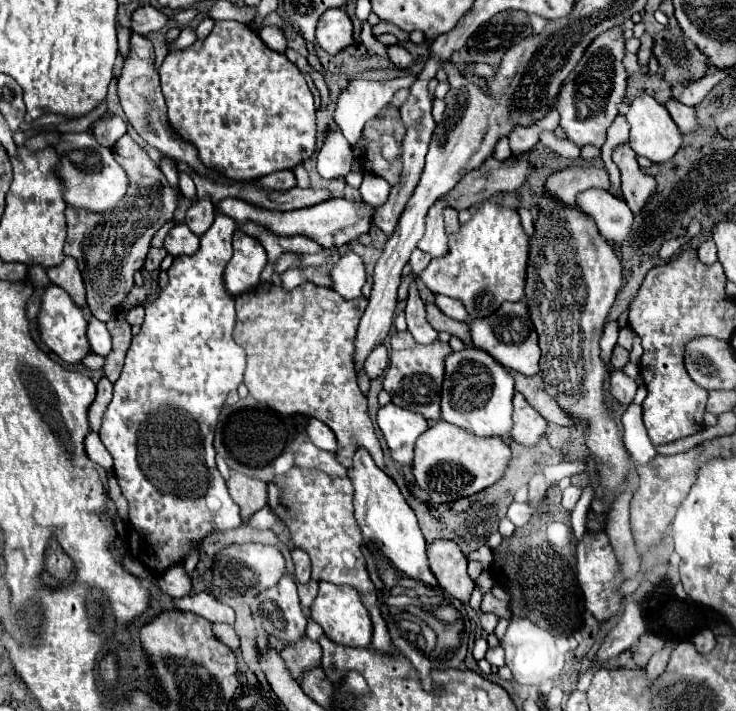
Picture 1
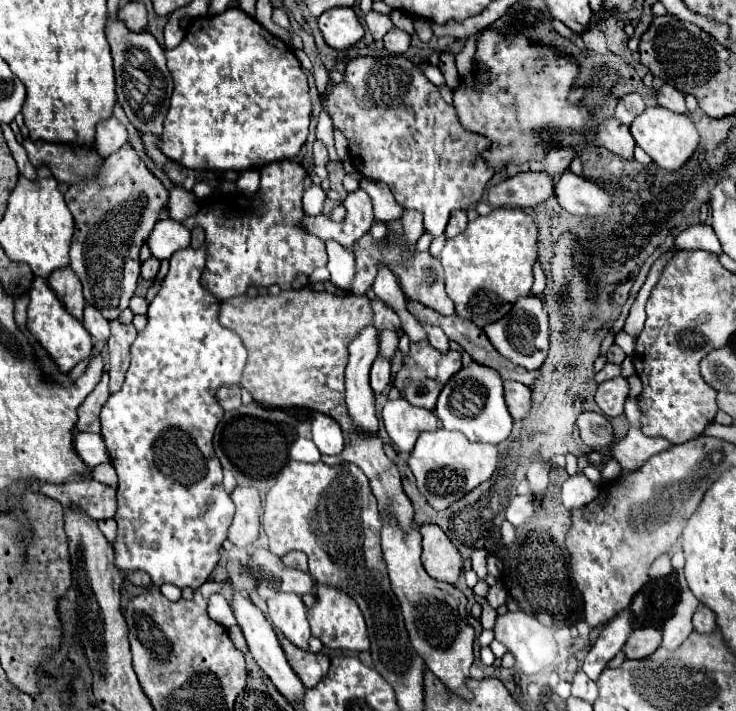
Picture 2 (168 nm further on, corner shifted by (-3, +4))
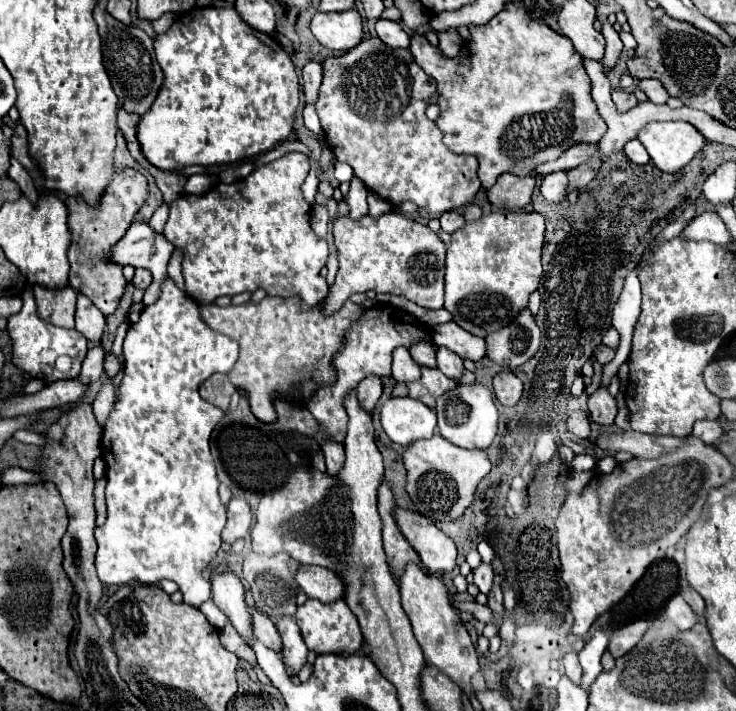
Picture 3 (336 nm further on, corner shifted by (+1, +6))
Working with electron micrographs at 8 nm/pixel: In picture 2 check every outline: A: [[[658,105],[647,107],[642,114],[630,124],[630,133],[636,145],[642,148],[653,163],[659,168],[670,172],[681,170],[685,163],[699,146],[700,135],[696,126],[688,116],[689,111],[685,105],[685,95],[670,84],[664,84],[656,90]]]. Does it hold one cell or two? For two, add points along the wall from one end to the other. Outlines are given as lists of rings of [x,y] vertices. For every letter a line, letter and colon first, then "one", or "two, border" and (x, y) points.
A: two, border (658, 105), (662, 105), (672, 111), (687, 113)

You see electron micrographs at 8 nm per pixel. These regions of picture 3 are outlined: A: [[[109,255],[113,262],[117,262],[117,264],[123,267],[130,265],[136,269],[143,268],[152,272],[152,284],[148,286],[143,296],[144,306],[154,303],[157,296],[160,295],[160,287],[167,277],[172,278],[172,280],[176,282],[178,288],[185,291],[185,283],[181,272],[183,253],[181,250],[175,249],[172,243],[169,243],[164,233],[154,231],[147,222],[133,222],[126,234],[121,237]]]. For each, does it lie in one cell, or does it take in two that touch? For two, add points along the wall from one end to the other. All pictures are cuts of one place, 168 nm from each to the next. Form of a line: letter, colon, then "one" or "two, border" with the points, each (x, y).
A: two, border (175, 249), (167, 263), (166, 274), (168, 276)

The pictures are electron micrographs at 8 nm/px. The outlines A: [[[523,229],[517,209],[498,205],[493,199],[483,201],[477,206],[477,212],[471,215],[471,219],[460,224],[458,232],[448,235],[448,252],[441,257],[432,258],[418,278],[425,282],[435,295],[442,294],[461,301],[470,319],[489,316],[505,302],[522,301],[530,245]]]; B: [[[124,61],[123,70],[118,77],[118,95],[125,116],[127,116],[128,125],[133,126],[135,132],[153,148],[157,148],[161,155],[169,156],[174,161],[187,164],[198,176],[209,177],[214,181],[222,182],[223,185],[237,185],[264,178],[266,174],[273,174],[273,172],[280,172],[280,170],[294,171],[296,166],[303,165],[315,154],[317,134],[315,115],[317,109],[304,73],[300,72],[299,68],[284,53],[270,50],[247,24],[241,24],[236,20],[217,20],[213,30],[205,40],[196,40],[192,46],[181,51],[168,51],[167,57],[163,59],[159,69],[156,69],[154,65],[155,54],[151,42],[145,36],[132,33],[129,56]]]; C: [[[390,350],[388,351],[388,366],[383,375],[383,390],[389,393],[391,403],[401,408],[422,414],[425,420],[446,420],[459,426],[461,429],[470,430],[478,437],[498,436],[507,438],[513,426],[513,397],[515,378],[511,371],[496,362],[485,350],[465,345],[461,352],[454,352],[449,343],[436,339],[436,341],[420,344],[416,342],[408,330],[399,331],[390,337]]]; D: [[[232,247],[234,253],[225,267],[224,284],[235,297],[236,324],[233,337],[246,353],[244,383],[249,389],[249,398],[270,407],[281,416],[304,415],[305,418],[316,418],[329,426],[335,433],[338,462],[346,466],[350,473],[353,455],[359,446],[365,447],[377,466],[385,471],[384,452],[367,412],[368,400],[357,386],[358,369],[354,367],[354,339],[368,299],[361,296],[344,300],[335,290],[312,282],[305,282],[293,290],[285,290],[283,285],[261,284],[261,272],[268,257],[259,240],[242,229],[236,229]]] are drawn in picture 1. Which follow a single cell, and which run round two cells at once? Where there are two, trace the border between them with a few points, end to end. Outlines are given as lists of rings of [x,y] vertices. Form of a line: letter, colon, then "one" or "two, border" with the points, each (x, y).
A: one
B: two, border (158, 69), (169, 124), (192, 145), (208, 167), (239, 183)
C: two, border (452, 351), (443, 361), (443, 379), (440, 391), (441, 418)
D: two, border (260, 283), (246, 291), (233, 296)

